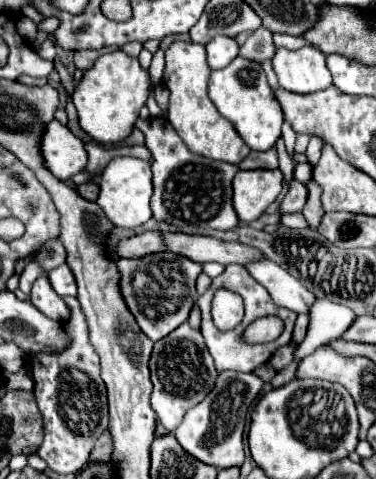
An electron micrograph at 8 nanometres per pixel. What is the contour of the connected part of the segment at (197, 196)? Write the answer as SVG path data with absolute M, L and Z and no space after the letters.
M165 117L137 119L135 125L143 131L145 147L151 153L153 187L155 187L151 197L153 217L157 221L165 221L177 227L203 223L213 229L223 229L223 231L231 229L233 227L231 181L239 171L239 167L191 153Z

